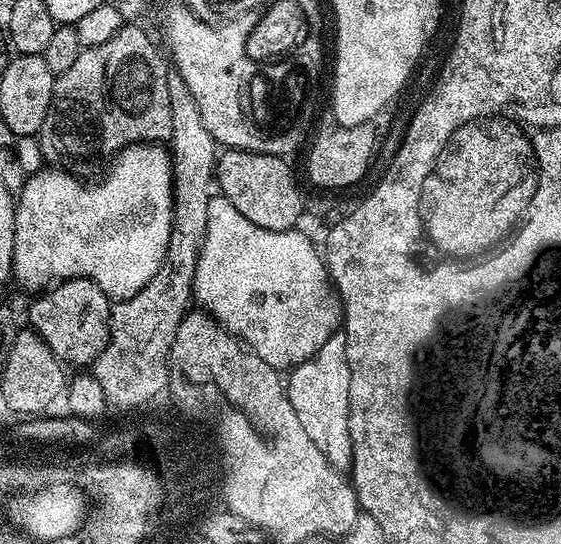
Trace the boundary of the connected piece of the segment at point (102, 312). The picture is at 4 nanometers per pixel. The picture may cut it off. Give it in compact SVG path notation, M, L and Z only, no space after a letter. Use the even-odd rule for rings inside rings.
M71 278L65 282L56 283L55 286L33 298L36 299L28 306L27 325L40 334L42 340L46 340L46 344L50 344L50 352L54 352L54 356L59 358L61 363L69 367L76 366L72 368L91 367L93 360L106 348L110 336L113 303L104 295L102 288L98 288L98 284L88 278Z

